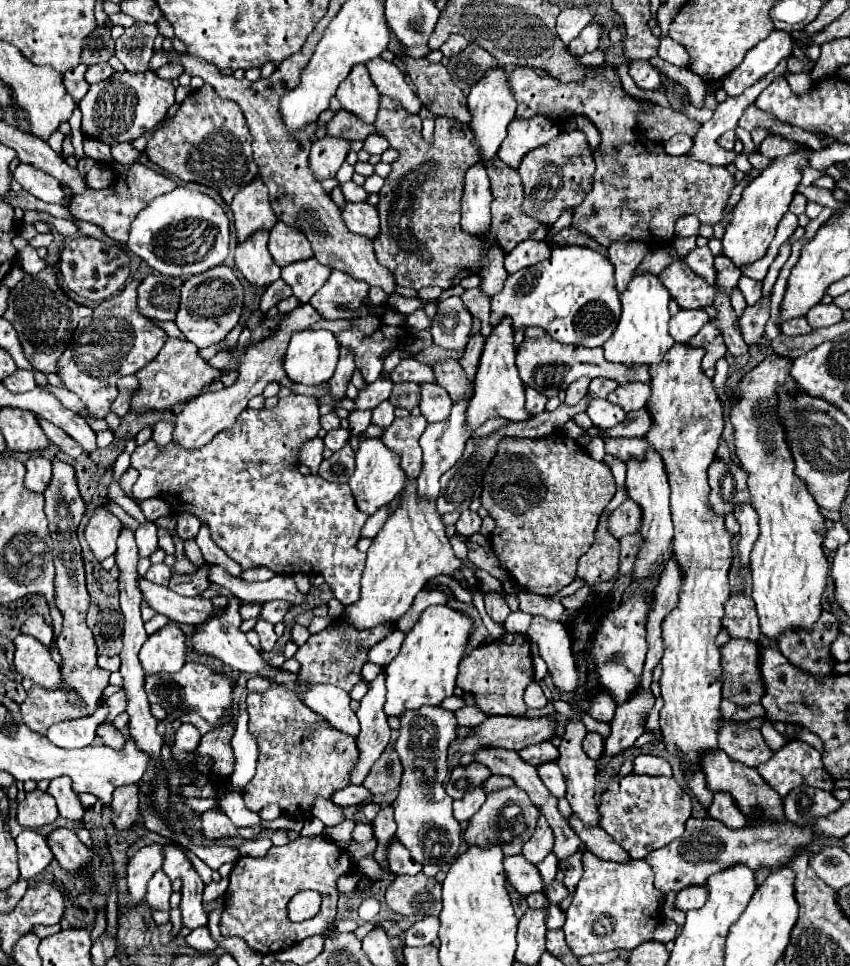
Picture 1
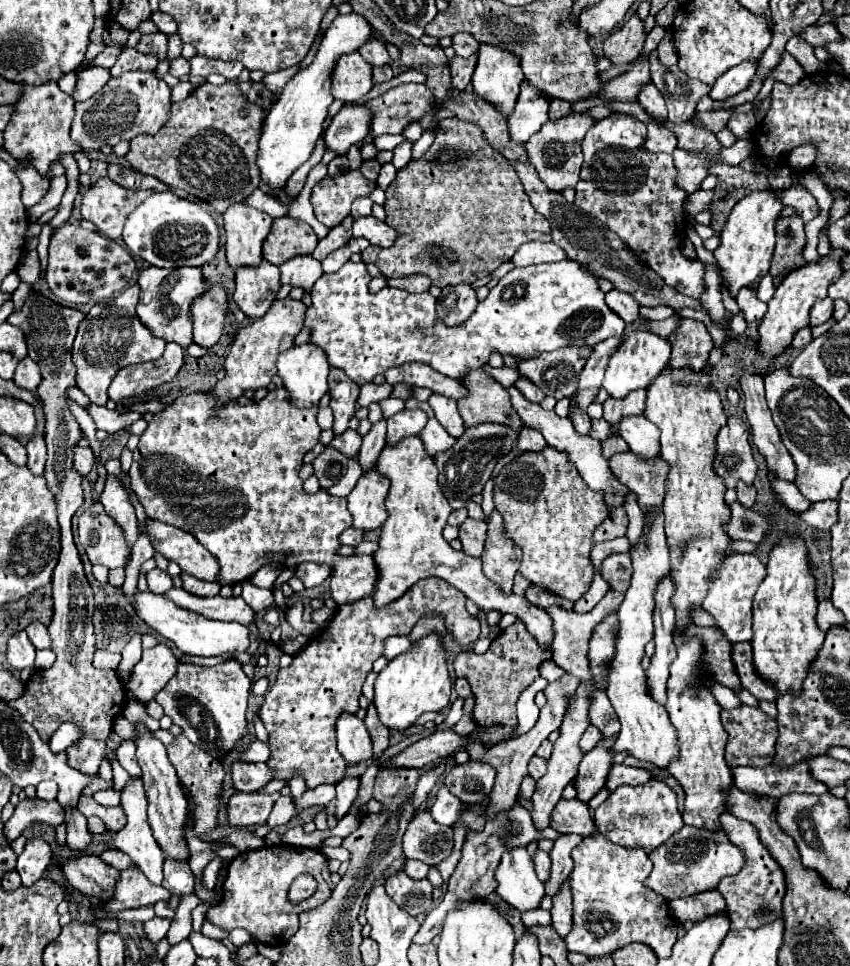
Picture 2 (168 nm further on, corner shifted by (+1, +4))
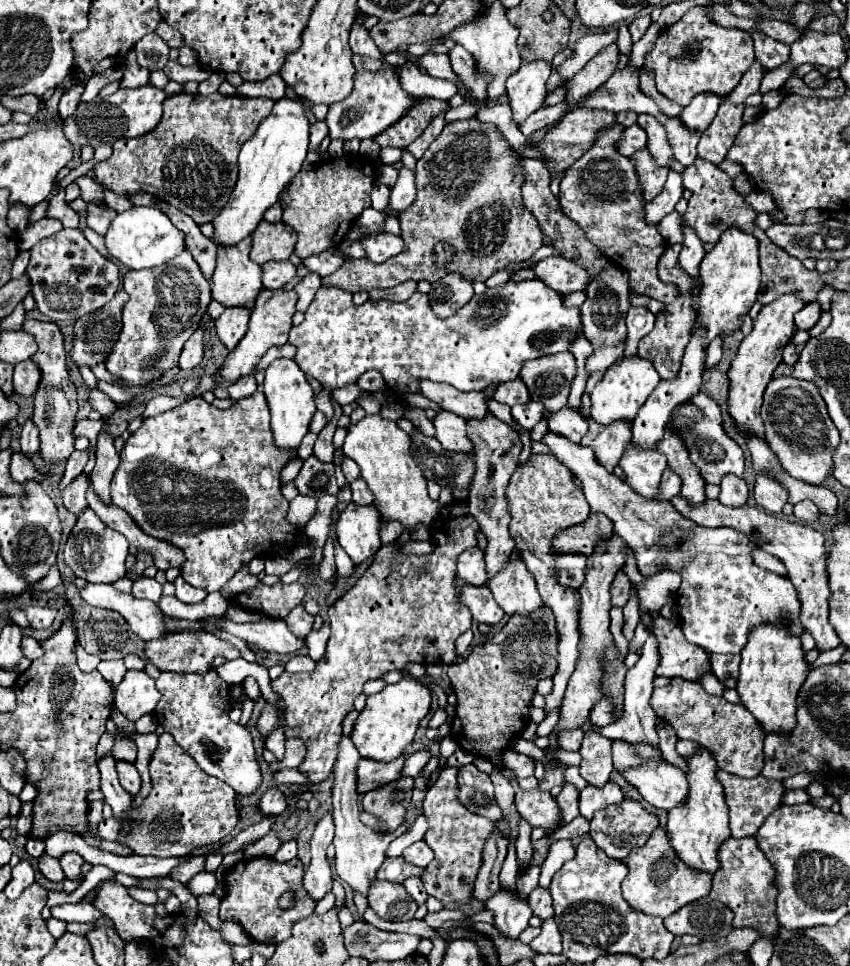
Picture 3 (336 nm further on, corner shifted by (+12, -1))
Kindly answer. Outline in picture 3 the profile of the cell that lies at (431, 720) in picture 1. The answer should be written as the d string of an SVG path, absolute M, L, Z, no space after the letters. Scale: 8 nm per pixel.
M419 841L419 843L413 843L411 847L407 847L407 849L403 851L403 859L405 859L409 865L425 867L425 865L433 859L433 853L429 851L429 847L427 847L425 841Z

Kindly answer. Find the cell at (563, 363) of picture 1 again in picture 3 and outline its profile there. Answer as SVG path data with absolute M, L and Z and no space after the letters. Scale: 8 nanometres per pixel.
M571 353L543 355L525 363L521 379L529 389L531 401L539 401L549 411L559 411L567 405L569 389L575 379L575 359Z

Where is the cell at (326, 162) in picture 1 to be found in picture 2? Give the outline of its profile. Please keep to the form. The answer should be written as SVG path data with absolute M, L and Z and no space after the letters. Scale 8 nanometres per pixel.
M346 104L324 130L326 148L344 156L352 144L362 142L368 136L370 114L362 104Z

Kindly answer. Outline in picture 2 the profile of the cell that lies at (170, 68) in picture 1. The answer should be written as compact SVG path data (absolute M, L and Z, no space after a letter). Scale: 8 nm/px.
M176 58L176 60L172 60L170 62L170 70L168 70L172 76L176 76L176 78L180 78L180 76L184 76L184 74L188 74L190 72L190 64L188 64L188 60L186 58Z

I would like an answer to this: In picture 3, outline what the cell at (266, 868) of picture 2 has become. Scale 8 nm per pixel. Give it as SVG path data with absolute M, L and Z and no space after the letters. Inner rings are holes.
M257 857L257 859L243 859L239 861L225 877L227 885L227 895L221 901L221 919L237 919L239 925L245 929L245 933L255 939L257 943L271 943L279 945L287 937L291 937L291 927L299 919L305 919L313 913L315 903L305 895L303 889L303 863L299 859L293 859L289 863L277 863L271 857ZM291 891L293 893L293 907L291 909L281 909L279 907L279 897L283 893Z

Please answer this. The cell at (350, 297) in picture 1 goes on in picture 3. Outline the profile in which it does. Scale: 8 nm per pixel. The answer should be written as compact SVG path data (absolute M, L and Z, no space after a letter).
M539 279L535 281L509 281L501 287L487 289L483 295L475 295L465 307L447 319L439 319L431 313L429 297L415 291L415 295L403 303L393 301L367 301L355 305L349 291L337 291L337 287L321 287L305 311L305 321L291 329L289 343L297 347L295 363L301 371L313 375L321 385L329 389L339 389L355 383L355 377L363 375L369 369L377 369L387 387L397 395L405 397L419 391L419 381L439 381L449 383L459 391L483 391L491 383L499 385L519 377L521 365L529 359L541 355L551 355L567 351L573 339L581 333L579 309L569 309L563 305L563 297Z

